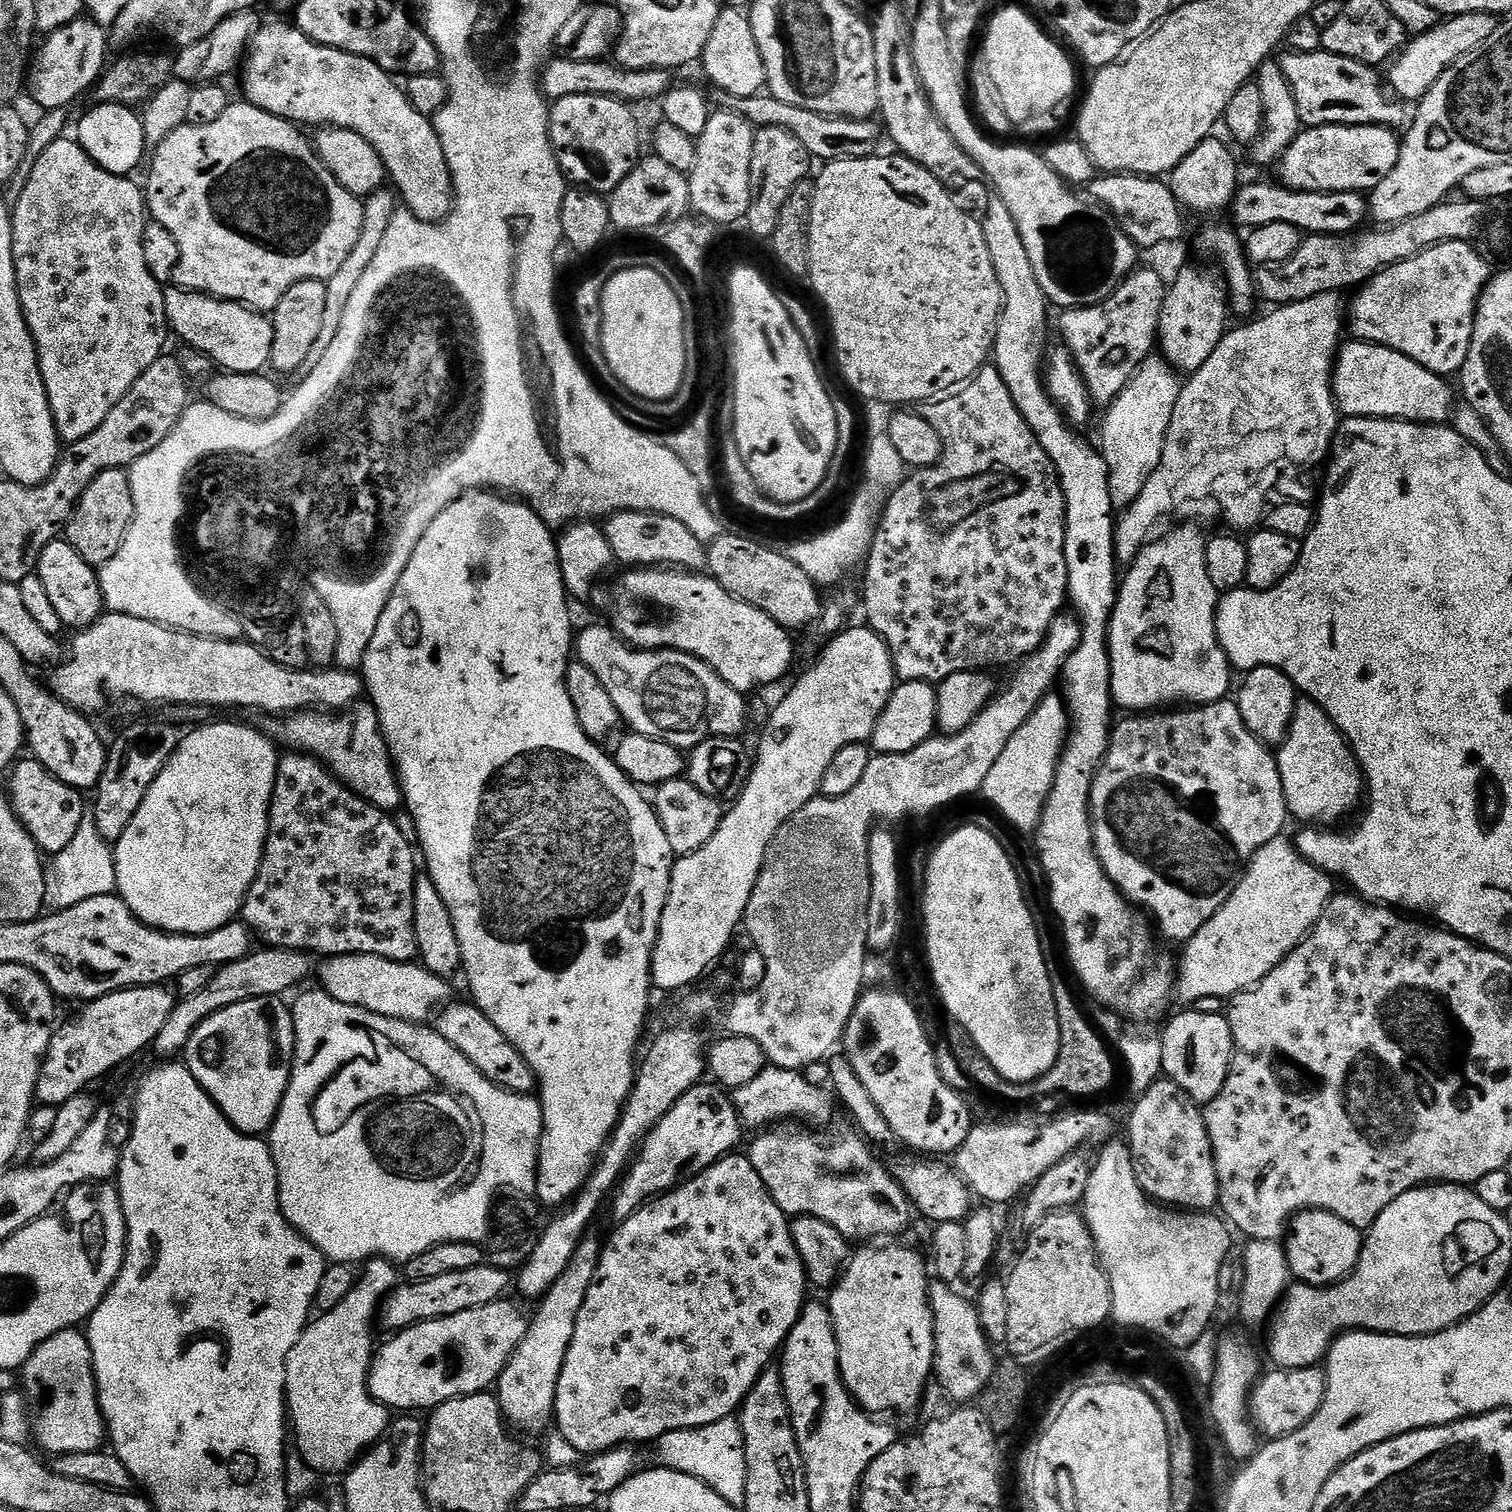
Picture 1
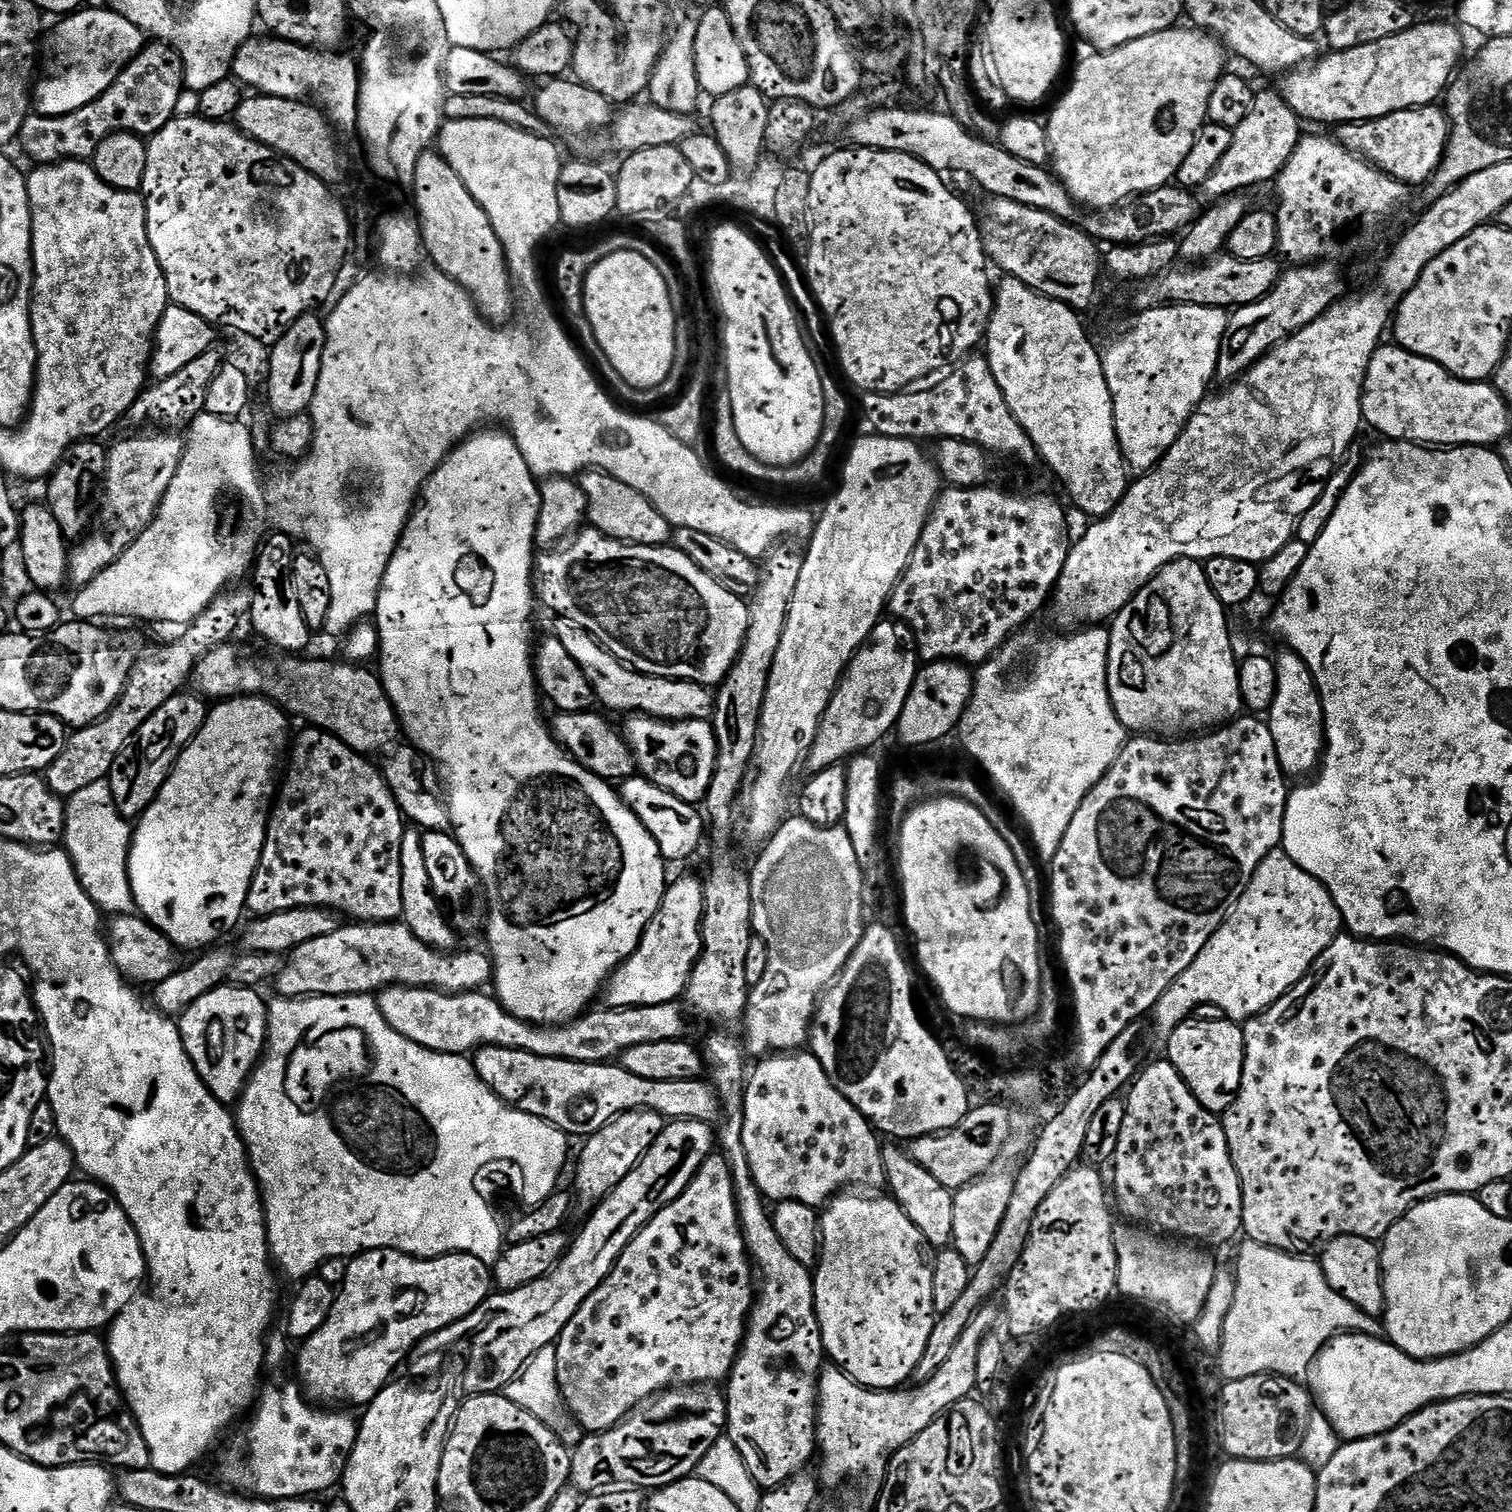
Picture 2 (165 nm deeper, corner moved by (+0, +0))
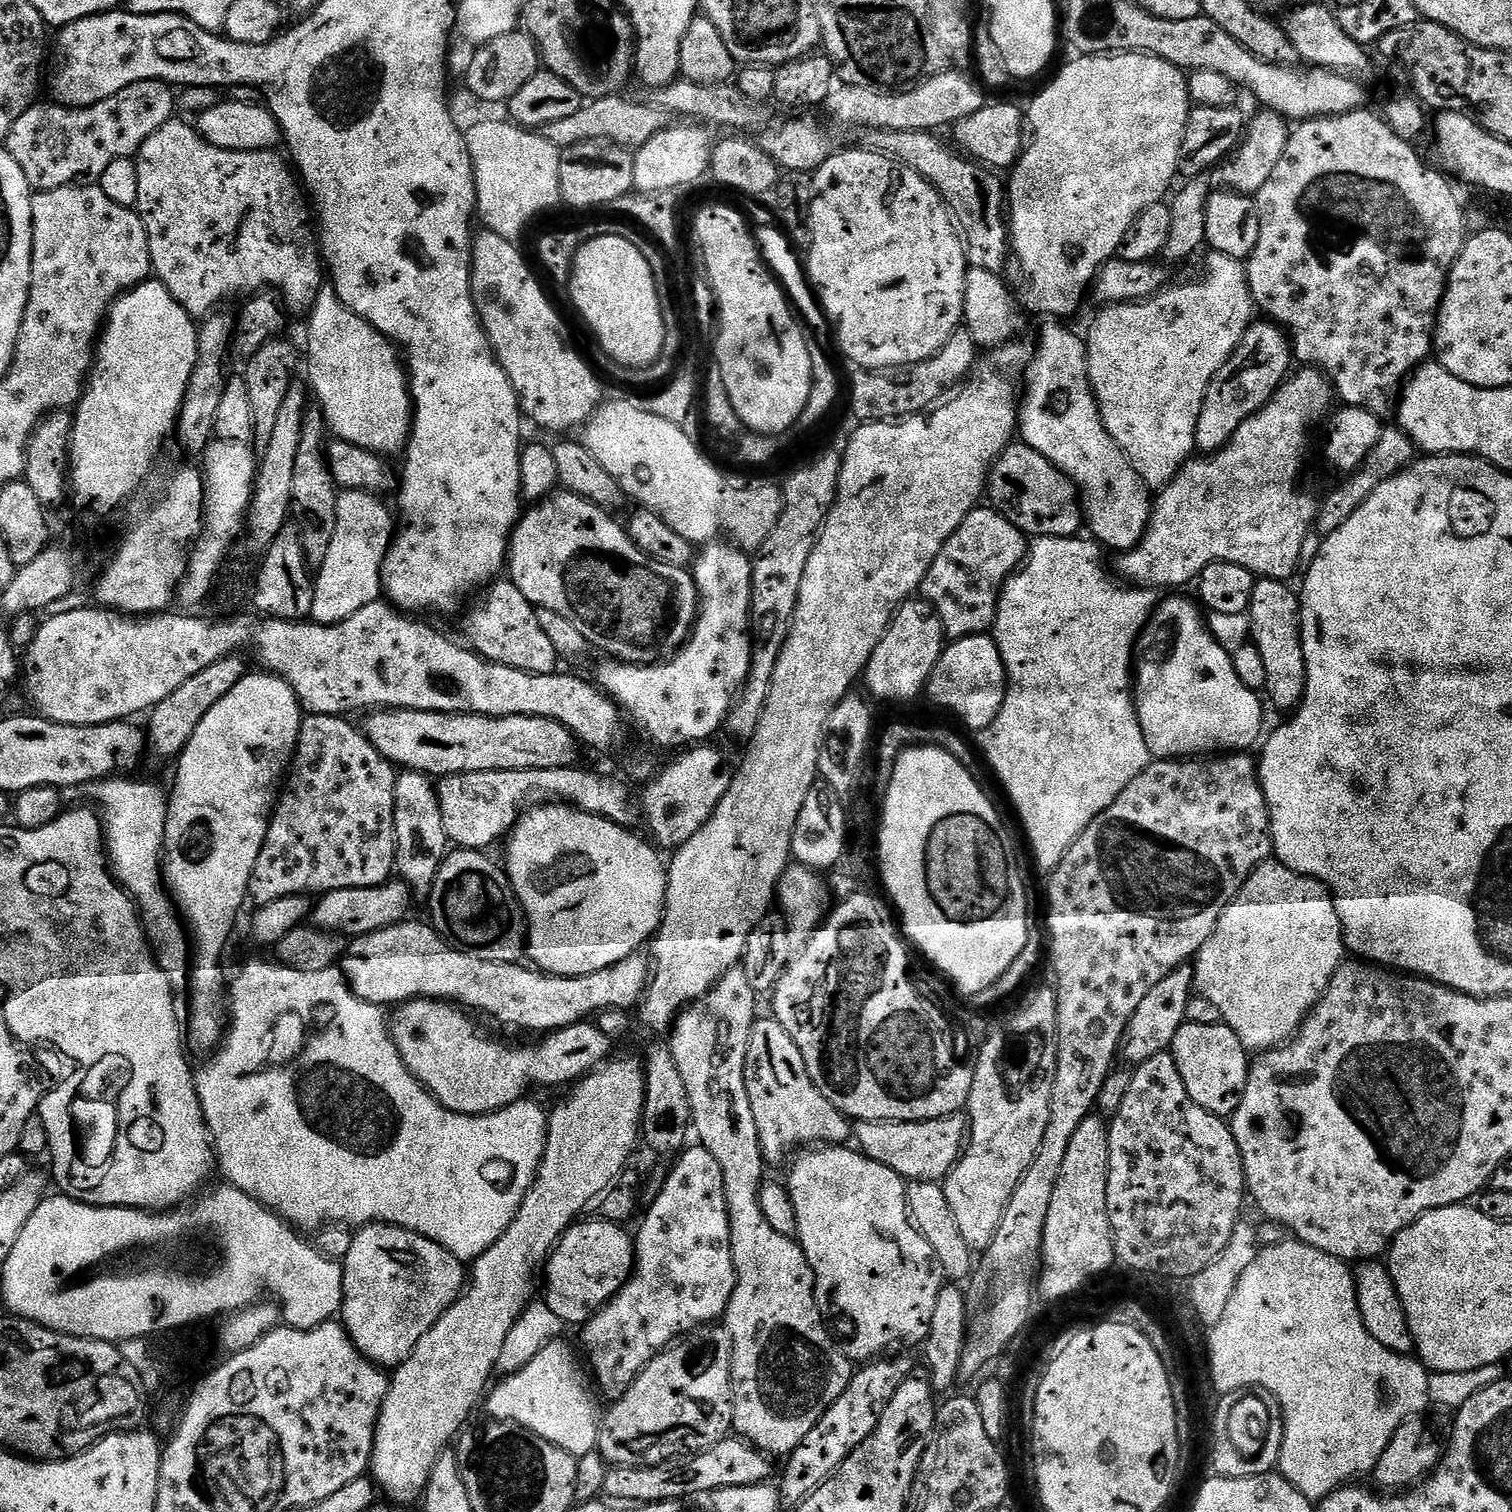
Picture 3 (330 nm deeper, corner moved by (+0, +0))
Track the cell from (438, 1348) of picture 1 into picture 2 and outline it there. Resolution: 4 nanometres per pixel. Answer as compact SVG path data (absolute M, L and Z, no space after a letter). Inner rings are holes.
M674 1120L665 1123L658 1142L646 1150L646 1154L610 1190L600 1205L587 1213L584 1229L577 1234L560 1263L548 1273L513 1292L497 1291L489 1296L474 1314L454 1322L433 1336L420 1341L418 1348L424 1354L440 1354L451 1344L467 1338L471 1332L472 1353L468 1356L468 1369L464 1372L465 1393L503 1393L508 1383L528 1365L538 1350L555 1345L562 1330L574 1318L574 1314L606 1282L614 1270L622 1250L630 1246L634 1237L646 1227L656 1213L670 1202L674 1202L690 1186L696 1171L714 1152L714 1128L697 1120Z

